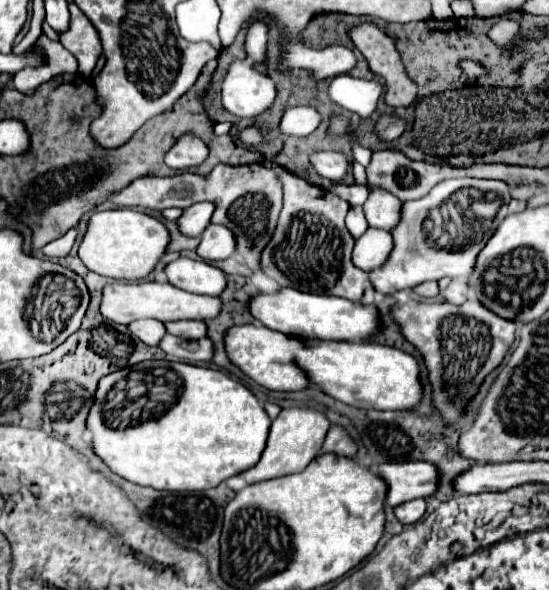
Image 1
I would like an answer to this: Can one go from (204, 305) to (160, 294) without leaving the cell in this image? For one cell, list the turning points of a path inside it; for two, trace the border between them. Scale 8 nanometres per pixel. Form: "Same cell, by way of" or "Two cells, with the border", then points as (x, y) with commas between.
Same cell, by way of (182, 302)

